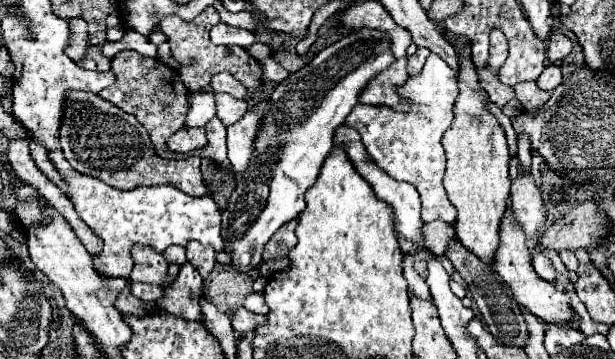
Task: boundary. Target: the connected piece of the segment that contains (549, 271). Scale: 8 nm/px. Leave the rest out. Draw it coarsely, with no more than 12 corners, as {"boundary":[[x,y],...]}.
{"boundary":[[544,254],[532,258],[532,266],[540,278],[556,280],[550,258]]}

